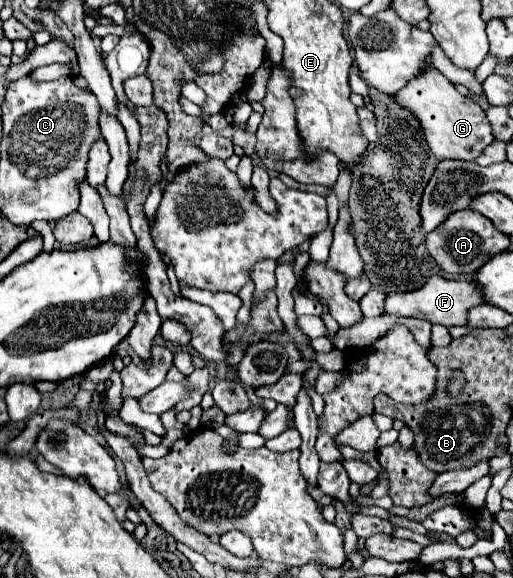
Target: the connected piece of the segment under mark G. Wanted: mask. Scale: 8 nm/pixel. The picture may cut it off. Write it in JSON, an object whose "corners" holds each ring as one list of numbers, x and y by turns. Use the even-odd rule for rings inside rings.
{"corners":[[428,65,422,75,410,79,406,87,394,95,394,101,402,109,406,109,414,119,418,119,428,147,440,161,442,159,474,161,482,153,482,149,494,141,484,109,476,101,460,95,456,87,432,65]]}

